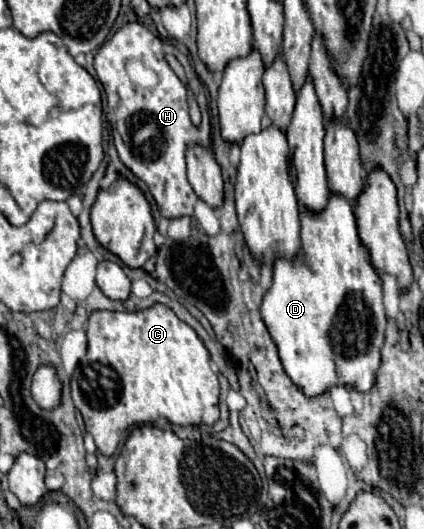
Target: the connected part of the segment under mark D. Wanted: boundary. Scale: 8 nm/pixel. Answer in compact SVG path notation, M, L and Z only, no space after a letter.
M330 194L328 206L322 212L300 212L300 222L302 250L294 262L280 260L274 264L272 288L266 292L262 302L262 318L268 334L278 348L284 372L308 398L316 398L334 386L350 386L358 392L370 392L380 368L386 316L382 304L382 282L368 260L368 250L358 238L352 204L342 196Z

